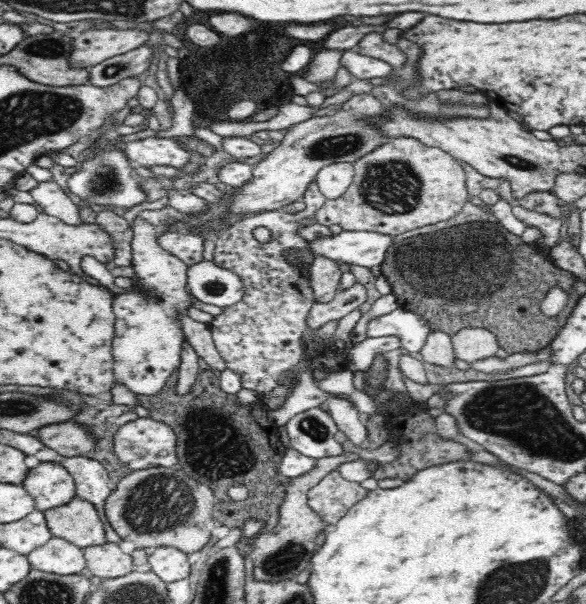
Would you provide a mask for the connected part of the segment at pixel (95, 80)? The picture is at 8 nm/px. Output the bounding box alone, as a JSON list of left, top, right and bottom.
[89,44,154,86]

